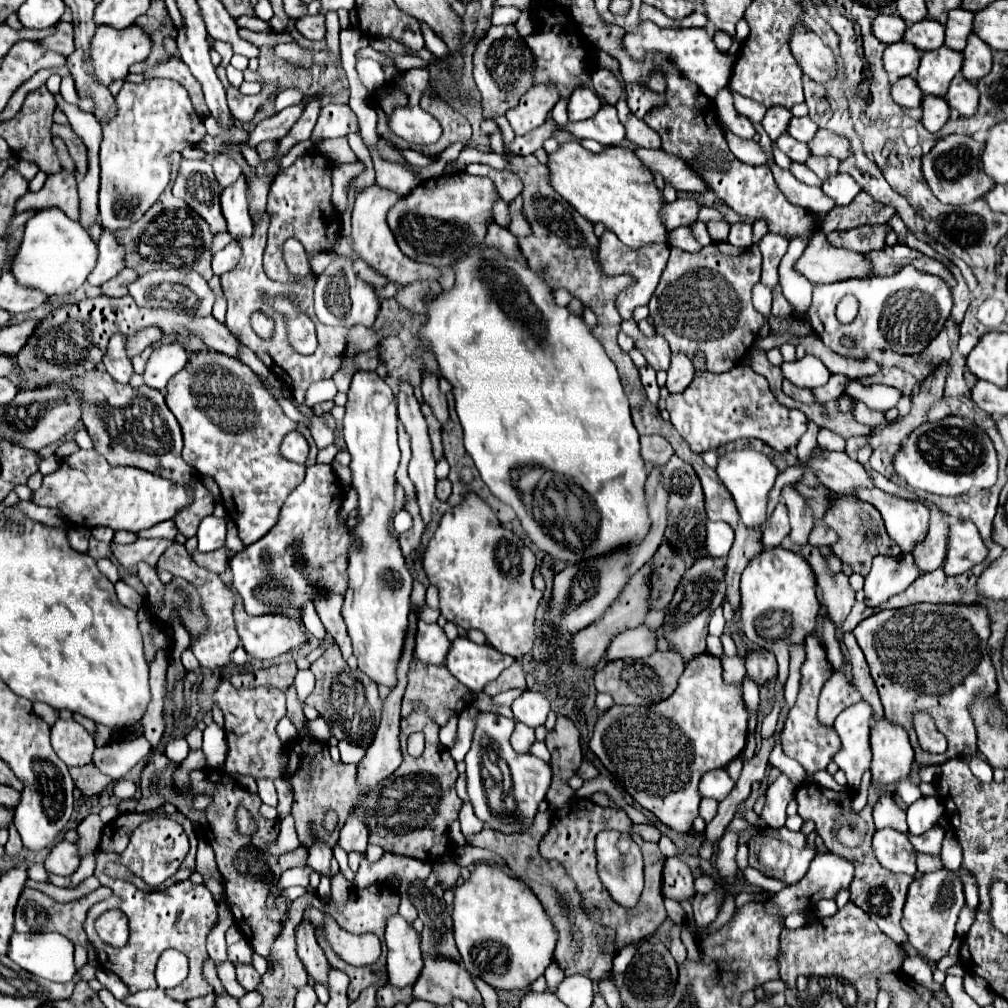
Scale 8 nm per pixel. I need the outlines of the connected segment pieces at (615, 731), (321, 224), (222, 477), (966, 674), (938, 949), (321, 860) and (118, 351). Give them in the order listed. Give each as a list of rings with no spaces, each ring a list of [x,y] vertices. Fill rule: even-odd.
[[[700,654],[686,664],[686,670],[678,682],[676,692],[650,708],[636,706],[612,706],[598,718],[596,738],[590,740],[590,750],[600,758],[600,762],[612,772],[616,782],[646,810],[650,810],[660,822],[676,832],[690,832],[692,822],[698,816],[698,782],[700,778],[714,768],[724,768],[730,760],[738,758],[744,750],[748,736],[750,710],[744,706],[742,686],[724,682],[720,658],[712,654]],[[662,718],[672,720],[680,728],[680,734],[686,738],[676,738],[676,726],[662,726]]]
[[[312,148],[308,154],[298,158],[292,166],[282,170],[272,182],[268,194],[268,218],[270,218],[268,246],[264,250],[264,270],[268,278],[280,282],[292,278],[282,260],[282,250],[280,250],[280,246],[288,238],[300,240],[308,254],[330,250],[330,242],[334,236],[338,236],[340,230],[338,214],[330,202],[330,194],[332,194],[330,176],[332,176],[330,162],[322,158],[322,154],[316,148]]]
[[[212,350],[190,354],[190,362],[186,362],[182,372],[176,374],[166,386],[166,404],[170,412],[176,416],[184,434],[182,458],[190,466],[194,466],[200,474],[212,476],[218,482],[228,516],[238,526],[238,534],[244,546],[250,546],[254,540],[260,540],[276,524],[280,508],[284,506],[284,500],[304,480],[306,468],[316,462],[318,448],[314,444],[310,430],[298,422],[292,422],[282,412],[274,396],[264,388],[260,378],[246,364],[242,364],[238,358],[226,356],[222,352],[212,352]],[[292,430],[302,432],[310,444],[310,454],[304,464],[290,462],[280,454],[280,444],[284,436]]]
[[[918,604],[900,610],[882,610],[862,620],[854,628],[854,636],[868,662],[886,718],[914,734],[912,716],[926,712],[948,740],[944,754],[930,754],[922,750],[916,736],[910,736],[918,766],[942,764],[950,758],[970,758],[978,752],[970,706],[976,694],[994,694],[996,690],[996,674],[986,652],[990,620],[984,606]]]
[[[936,870],[924,874],[922,878],[914,880],[908,888],[908,898],[904,906],[902,926],[908,934],[908,942],[916,948],[916,952],[926,958],[928,962],[938,962],[944,958],[954,942],[954,924],[958,920],[958,912],[964,906],[964,890],[958,874],[950,870]]]
[[[316,842],[310,850],[310,856],[308,856],[308,862],[306,862],[306,866],[308,868],[312,868],[314,872],[318,872],[318,874],[324,874],[324,876],[328,876],[328,878],[332,878],[334,874],[330,872],[330,860],[332,860],[332,850],[326,846],[326,844],[322,844],[322,842]]]
[[[116,334],[114,338],[110,338],[108,350],[104,354],[102,364],[106,366],[106,372],[120,384],[128,384],[130,376],[132,376],[132,364],[130,358],[124,352],[124,336]]]

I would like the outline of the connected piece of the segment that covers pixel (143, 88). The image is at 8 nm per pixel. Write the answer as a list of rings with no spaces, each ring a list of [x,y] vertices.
[[[152,78],[142,84],[124,84],[122,90],[116,96],[116,116],[102,122],[104,140],[100,146],[100,168],[102,168],[102,180],[100,180],[100,218],[102,218],[102,238],[98,242],[98,262],[92,274],[88,276],[88,282],[92,286],[102,286],[110,278],[114,278],[124,268],[124,248],[114,240],[112,232],[118,228],[126,228],[140,220],[144,212],[160,198],[160,194],[170,184],[170,160],[168,154],[184,150],[190,146],[190,134],[192,134],[192,120],[194,120],[194,106],[190,102],[190,96],[186,94],[186,88],[174,80],[166,78]]]

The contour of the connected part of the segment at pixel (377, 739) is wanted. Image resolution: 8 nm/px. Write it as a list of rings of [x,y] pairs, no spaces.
[[[412,610],[410,612],[410,626],[408,626],[408,632],[406,632],[406,642],[404,642],[404,650],[402,650],[402,658],[398,660],[398,684],[390,690],[384,706],[382,706],[382,720],[380,720],[380,726],[374,734],[374,742],[368,746],[368,752],[364,756],[364,760],[360,762],[358,766],[358,782],[364,790],[370,790],[374,788],[380,780],[384,780],[386,776],[390,776],[402,762],[402,754],[400,754],[400,742],[398,742],[398,734],[400,734],[400,706],[402,706],[402,694],[406,690],[406,674],[408,674],[408,664],[412,660],[412,652],[414,652],[414,636],[416,636],[416,622],[418,622],[418,612]]]

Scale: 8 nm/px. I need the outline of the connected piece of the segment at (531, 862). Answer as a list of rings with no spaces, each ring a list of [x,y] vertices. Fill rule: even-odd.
[[[538,812],[536,820],[534,820],[534,826],[530,828],[530,832],[506,836],[506,834],[500,834],[496,830],[482,828],[482,832],[466,836],[466,844],[480,846],[480,848],[486,848],[486,850],[492,850],[492,852],[500,854],[508,862],[510,870],[522,882],[526,882],[532,888],[532,892],[542,902],[548,918],[552,920],[552,924],[554,924],[554,928],[558,932],[558,942],[556,942],[554,958],[566,970],[566,976],[576,974],[576,972],[580,972],[580,974],[588,972],[588,976],[592,980],[600,980],[600,978],[604,978],[606,972],[612,970],[612,956],[600,954],[598,946],[600,946],[600,942],[610,942],[614,938],[614,934],[612,934],[610,928],[598,928],[598,926],[594,926],[586,918],[586,914],[584,914],[584,910],[580,906],[578,890],[576,890],[574,882],[566,876],[564,868],[558,862],[548,862],[548,860],[544,860],[540,856],[538,844],[542,840],[542,836],[546,834],[546,830],[550,828],[550,822],[552,822],[550,812]]]

